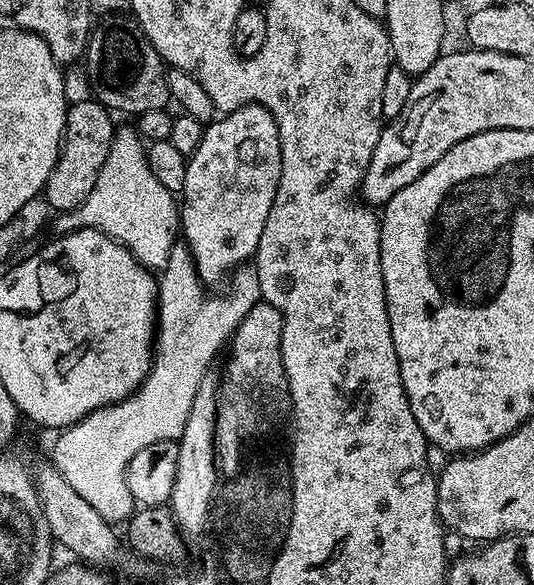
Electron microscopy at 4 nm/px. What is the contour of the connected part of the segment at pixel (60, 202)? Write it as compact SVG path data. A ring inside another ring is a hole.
M91 98L72 103L68 107L59 160L51 171L51 177L47 179L45 189L45 199L56 213L74 213L89 198L89 194L93 194L101 168L111 154L111 143L117 131L117 124L111 119L112 113Z

